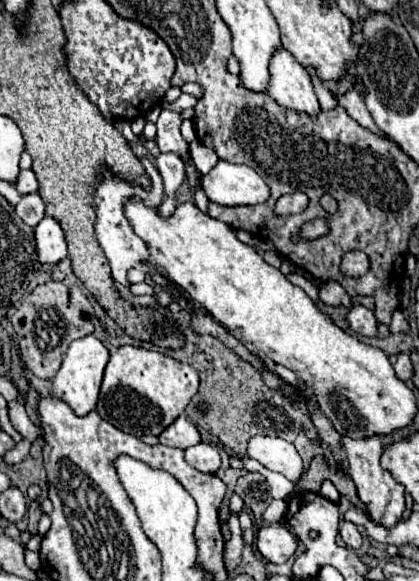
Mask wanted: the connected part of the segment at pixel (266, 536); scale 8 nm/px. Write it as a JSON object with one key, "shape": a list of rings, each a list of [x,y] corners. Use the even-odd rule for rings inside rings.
{"shape":[[[277,524],[277,526],[261,528],[257,532],[255,546],[265,560],[269,560],[273,564],[283,564],[295,554],[295,550],[299,546],[299,540],[287,528],[287,524]]]}

